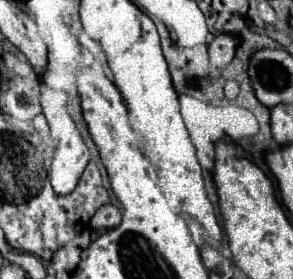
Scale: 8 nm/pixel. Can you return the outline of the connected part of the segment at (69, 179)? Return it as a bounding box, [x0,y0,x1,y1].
[41,83,89,195]

